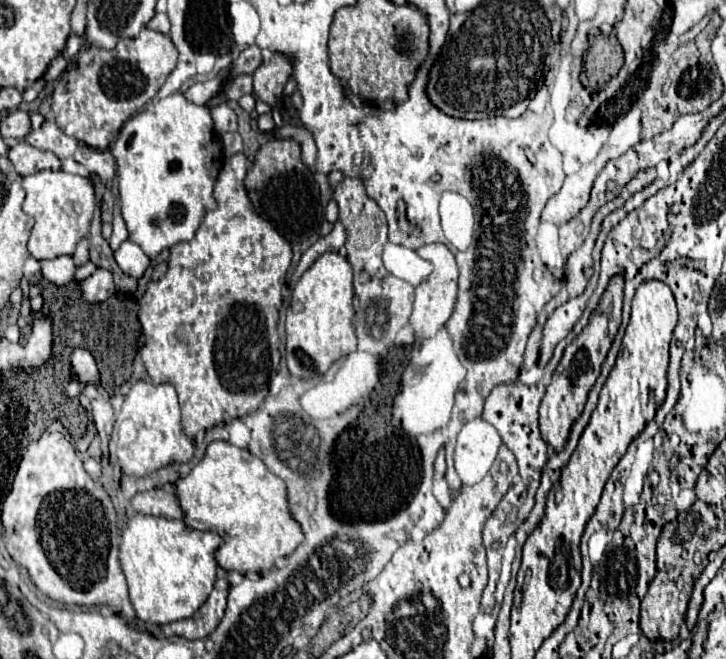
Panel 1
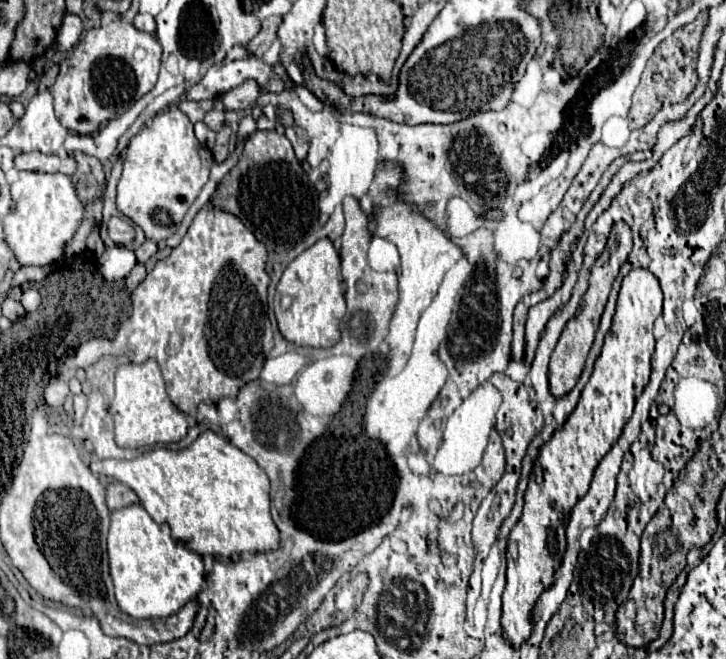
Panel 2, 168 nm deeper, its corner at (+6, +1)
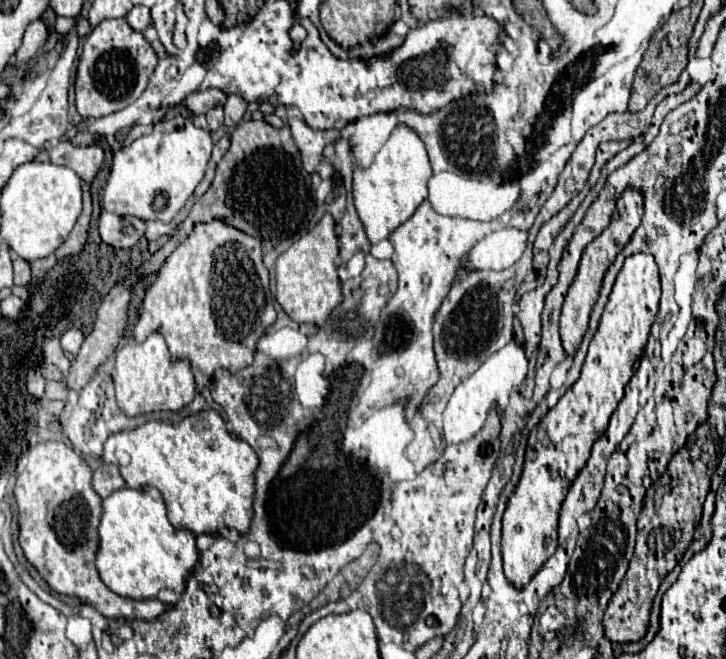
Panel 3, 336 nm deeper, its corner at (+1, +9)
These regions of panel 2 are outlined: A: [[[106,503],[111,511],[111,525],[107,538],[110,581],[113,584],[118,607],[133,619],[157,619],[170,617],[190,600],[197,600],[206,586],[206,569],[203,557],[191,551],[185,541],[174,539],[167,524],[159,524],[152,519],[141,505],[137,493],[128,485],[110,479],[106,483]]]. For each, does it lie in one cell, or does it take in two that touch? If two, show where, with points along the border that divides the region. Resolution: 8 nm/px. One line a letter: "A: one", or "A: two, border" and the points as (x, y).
A: two, border (140, 504), (133, 503), (111, 511)

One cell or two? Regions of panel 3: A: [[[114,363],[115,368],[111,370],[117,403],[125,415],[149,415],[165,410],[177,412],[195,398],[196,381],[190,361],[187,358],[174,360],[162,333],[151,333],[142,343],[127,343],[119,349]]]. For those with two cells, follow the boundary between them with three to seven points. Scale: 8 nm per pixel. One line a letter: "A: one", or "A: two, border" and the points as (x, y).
A: one

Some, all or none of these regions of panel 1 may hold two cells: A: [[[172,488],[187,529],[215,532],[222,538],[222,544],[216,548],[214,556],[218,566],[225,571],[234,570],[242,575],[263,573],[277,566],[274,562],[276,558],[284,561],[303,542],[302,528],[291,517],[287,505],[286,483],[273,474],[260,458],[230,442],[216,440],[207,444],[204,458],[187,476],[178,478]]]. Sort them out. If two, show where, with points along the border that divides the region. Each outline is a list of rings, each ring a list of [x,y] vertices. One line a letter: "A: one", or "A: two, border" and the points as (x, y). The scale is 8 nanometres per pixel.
A: one

